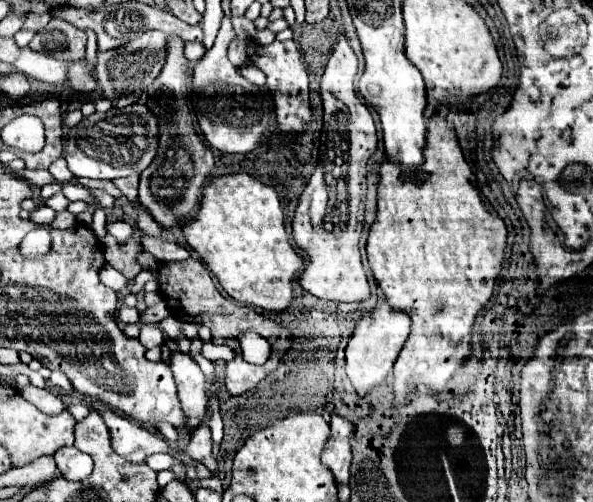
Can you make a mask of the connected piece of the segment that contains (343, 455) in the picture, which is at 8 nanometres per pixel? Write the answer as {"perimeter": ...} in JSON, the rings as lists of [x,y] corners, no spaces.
{"perimeter":[[[332,415],[330,437],[322,449],[322,465],[332,471],[336,483],[348,483],[350,479],[350,463],[352,463],[350,435],[352,435],[352,423],[338,415]]]}

